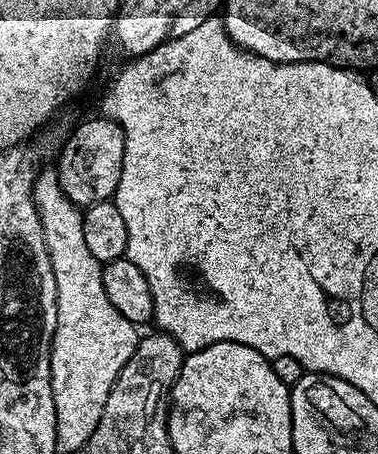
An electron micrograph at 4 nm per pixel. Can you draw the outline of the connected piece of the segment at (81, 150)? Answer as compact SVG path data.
M102 116L81 123L68 138L66 135L57 155L61 188L65 188L65 196L69 196L69 200L80 208L114 199L122 167L123 130L112 118Z

